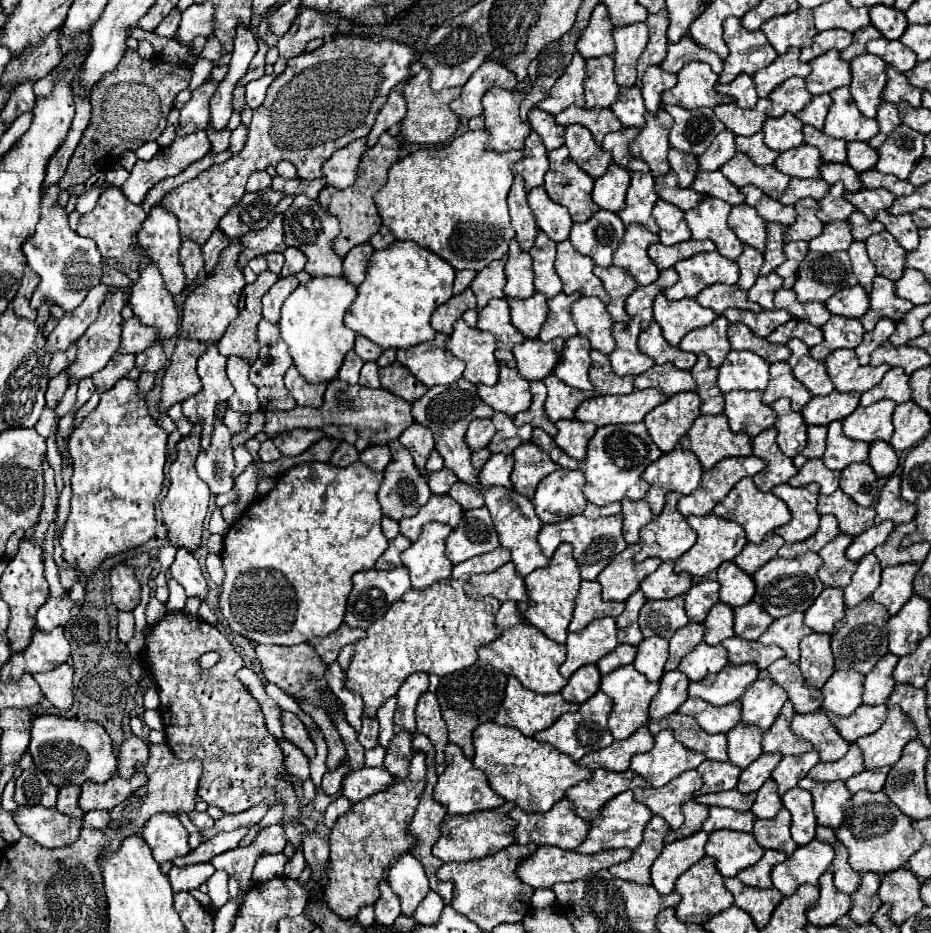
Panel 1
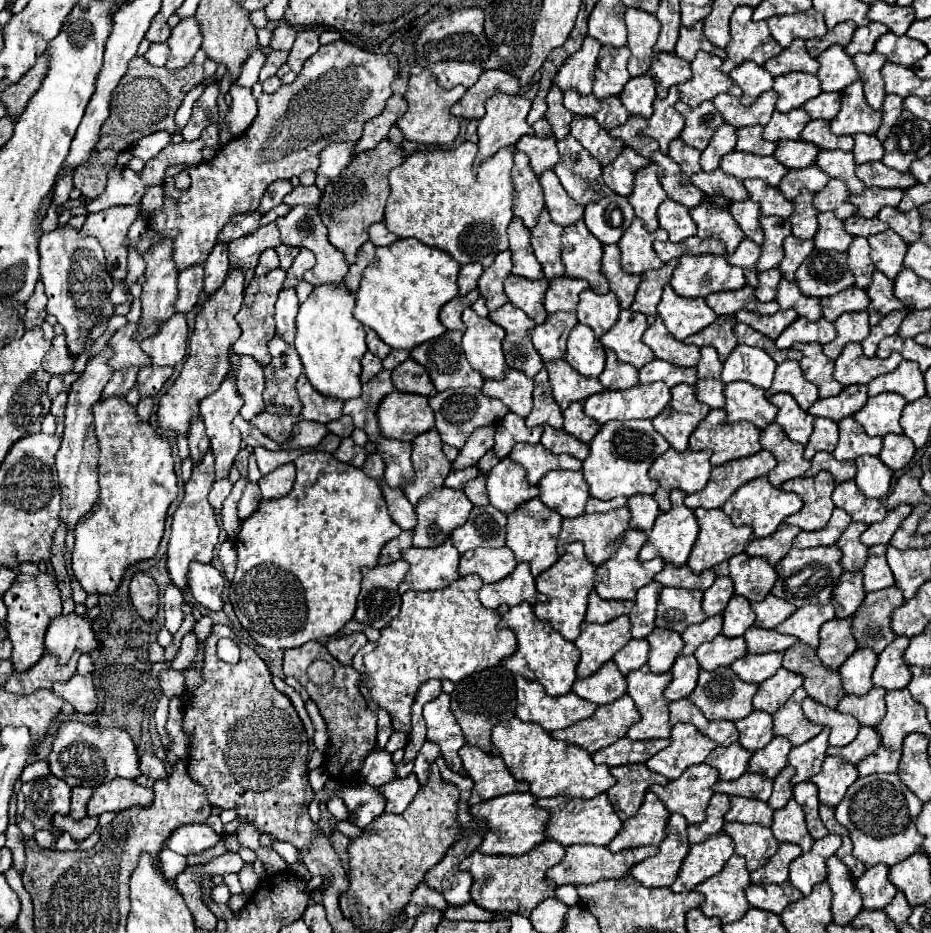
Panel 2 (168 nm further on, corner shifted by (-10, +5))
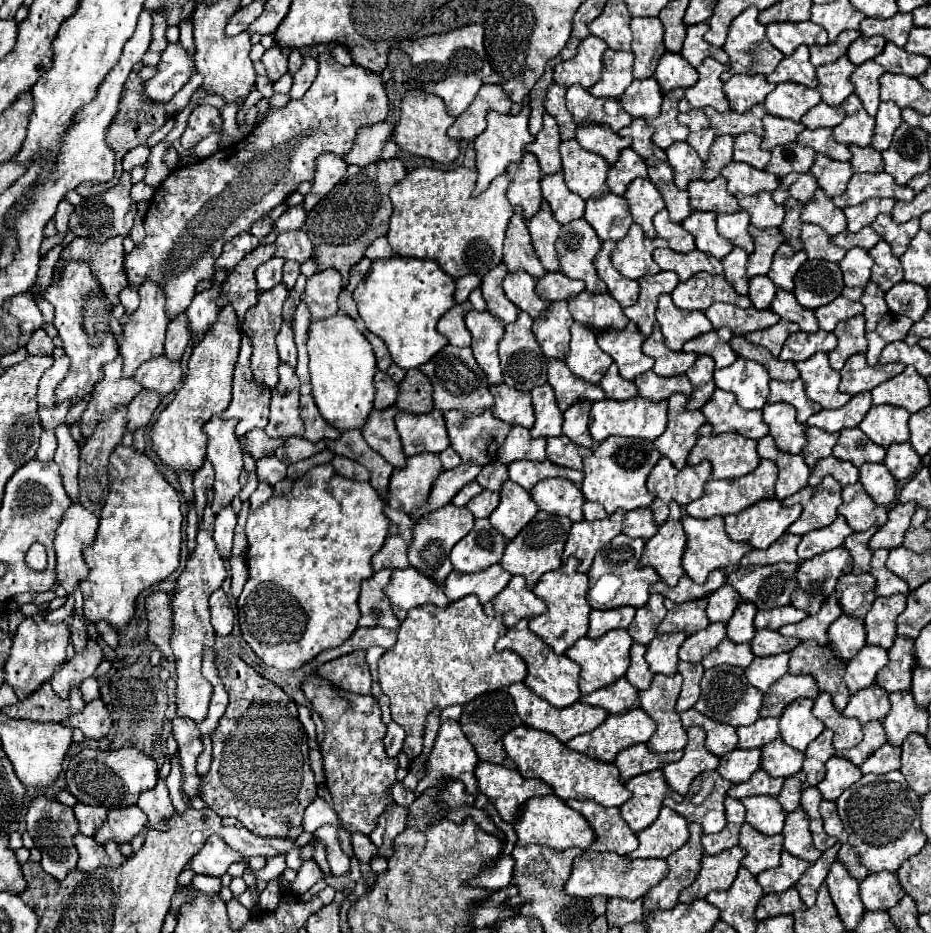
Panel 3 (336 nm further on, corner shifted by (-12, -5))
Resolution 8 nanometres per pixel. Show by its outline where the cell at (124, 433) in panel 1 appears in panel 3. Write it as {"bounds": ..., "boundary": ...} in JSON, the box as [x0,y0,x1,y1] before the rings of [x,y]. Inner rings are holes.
{"bounds":[80,443,182,629],"boundary":[[[122,443],[112,451],[108,463],[108,495],[106,503],[100,511],[100,525],[96,531],[96,539],[92,545],[84,547],[84,561],[90,569],[88,577],[80,583],[84,593],[84,617],[92,623],[106,619],[112,623],[114,629],[124,627],[130,617],[134,615],[134,601],[138,593],[152,583],[166,579],[178,567],[180,555],[180,527],[182,527],[182,513],[180,513],[180,497],[176,489],[164,479],[158,471],[156,463],[142,451],[134,447],[124,447]]]}

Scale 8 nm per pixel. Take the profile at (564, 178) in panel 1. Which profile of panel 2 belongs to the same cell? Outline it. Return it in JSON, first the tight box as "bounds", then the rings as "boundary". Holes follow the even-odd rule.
{"bounds":[554,135,612,205],"boundary":[[[572,135],[558,141],[558,149],[560,161],[556,163],[554,173],[572,199],[580,205],[588,205],[590,201],[612,195],[602,181],[602,165]]]}

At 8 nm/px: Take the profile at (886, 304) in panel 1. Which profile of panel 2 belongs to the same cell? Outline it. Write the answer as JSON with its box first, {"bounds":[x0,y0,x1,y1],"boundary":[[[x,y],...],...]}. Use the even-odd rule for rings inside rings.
{"bounds":[866,271,906,325],"boundary":[[[880,271],[872,273],[872,283],[866,289],[870,297],[870,325],[876,325],[886,313],[896,311],[896,309],[906,309],[906,305],[894,297],[894,283]]]}

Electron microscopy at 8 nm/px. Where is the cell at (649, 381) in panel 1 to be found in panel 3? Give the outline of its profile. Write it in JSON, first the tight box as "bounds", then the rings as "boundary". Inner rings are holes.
{"bounds":[634,371,692,401],"boundary":[[[646,371],[646,373],[638,375],[634,383],[638,385],[640,395],[650,401],[668,399],[672,393],[684,393],[686,397],[692,395],[692,385],[686,375],[662,377],[662,375],[656,375],[654,371]]]}

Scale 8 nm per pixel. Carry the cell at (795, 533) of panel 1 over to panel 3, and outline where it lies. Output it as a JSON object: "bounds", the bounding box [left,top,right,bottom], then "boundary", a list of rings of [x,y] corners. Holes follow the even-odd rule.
{"bounds":[782,475,842,535],"boundary":[[[828,475],[822,479],[822,483],[818,487],[804,487],[798,493],[786,497],[782,501],[782,505],[790,507],[790,505],[800,503],[804,507],[798,523],[794,521],[788,527],[788,533],[806,535],[814,529],[828,527],[838,517],[836,509],[842,503],[840,493],[842,493],[842,485]]]}

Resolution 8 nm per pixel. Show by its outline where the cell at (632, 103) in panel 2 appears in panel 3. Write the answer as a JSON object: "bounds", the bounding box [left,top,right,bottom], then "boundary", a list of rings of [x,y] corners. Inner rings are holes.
{"bounds":[620,77,662,119],"boundary":[[[650,77],[644,81],[632,81],[632,85],[620,97],[620,103],[632,117],[642,117],[642,119],[658,117],[662,93],[656,79]]]}

